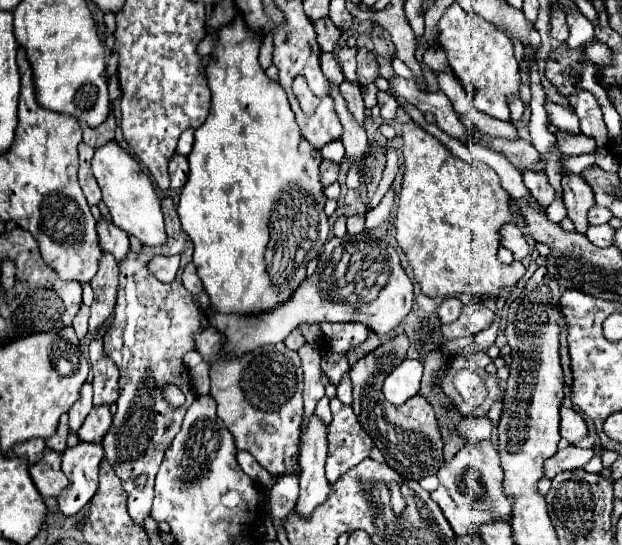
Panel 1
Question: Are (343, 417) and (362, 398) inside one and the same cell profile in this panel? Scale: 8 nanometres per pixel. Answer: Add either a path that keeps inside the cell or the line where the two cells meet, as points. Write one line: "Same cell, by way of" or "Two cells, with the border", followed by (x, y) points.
Two cells, with the border (352, 405), (353, 411), (355, 412), (358, 422), (361, 424), (361, 427), (371, 436), (374, 445)

